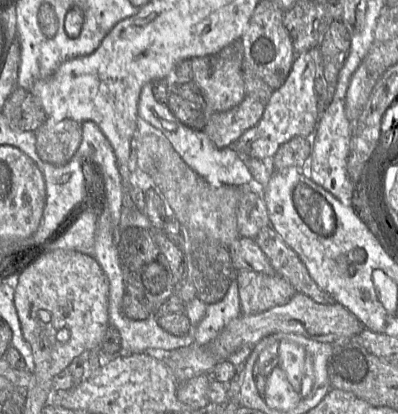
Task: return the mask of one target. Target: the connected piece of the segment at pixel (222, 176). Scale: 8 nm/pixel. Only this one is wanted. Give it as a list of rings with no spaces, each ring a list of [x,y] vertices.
[[[148,82],[141,90],[138,116],[162,132],[184,162],[209,183],[252,187],[253,176],[245,163],[245,159],[238,155],[234,147],[217,148],[203,130],[194,130],[182,124],[171,113],[167,104],[156,101],[153,95],[153,85],[154,82]]]

